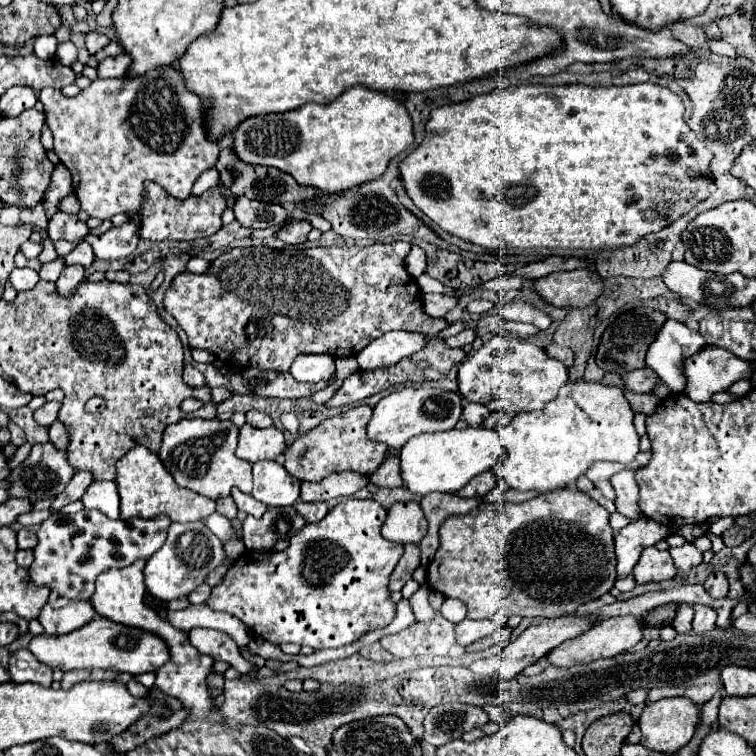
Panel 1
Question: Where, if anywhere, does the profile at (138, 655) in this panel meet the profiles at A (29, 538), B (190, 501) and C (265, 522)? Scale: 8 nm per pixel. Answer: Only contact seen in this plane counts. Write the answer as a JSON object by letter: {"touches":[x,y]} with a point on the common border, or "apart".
{"A":"apart","B":"apart","C":"apart"}

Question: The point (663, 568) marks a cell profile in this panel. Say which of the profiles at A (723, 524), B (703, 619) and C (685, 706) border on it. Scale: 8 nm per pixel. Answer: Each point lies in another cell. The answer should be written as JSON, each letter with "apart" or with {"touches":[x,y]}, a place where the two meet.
{"A":"apart","B":"apart","C":"apart"}

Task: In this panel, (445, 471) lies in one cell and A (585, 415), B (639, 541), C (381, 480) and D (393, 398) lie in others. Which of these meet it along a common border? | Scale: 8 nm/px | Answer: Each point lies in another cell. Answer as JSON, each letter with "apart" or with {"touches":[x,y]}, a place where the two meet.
{"A":{"touches":[502,448]},"B":"apart","C":{"touches":[399,471]},"D":{"touches":[426,433]}}

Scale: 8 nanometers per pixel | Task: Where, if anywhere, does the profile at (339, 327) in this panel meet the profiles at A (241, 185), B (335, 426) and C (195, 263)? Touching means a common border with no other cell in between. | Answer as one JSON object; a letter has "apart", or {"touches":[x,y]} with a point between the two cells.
{"A":"apart","B":"apart","C":{"touches":[201,272]}}

